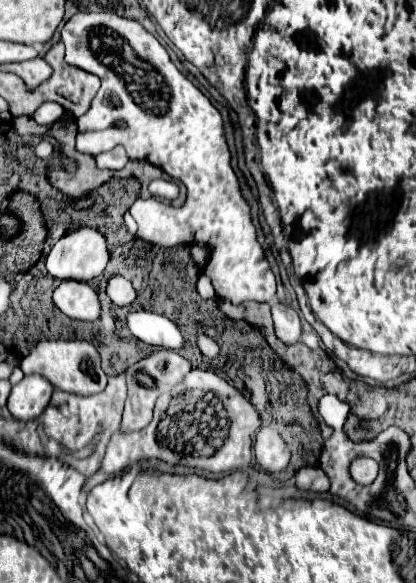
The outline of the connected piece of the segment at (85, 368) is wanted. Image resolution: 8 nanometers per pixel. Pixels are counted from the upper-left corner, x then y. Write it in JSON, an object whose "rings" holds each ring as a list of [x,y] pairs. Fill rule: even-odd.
{"rings":[[[42,339],[38,345],[30,349],[30,353],[20,363],[24,375],[38,373],[50,379],[50,383],[56,389],[66,389],[68,393],[82,393],[82,395],[94,395],[100,393],[106,387],[106,373],[100,367],[100,353],[98,349],[80,339]]]}

